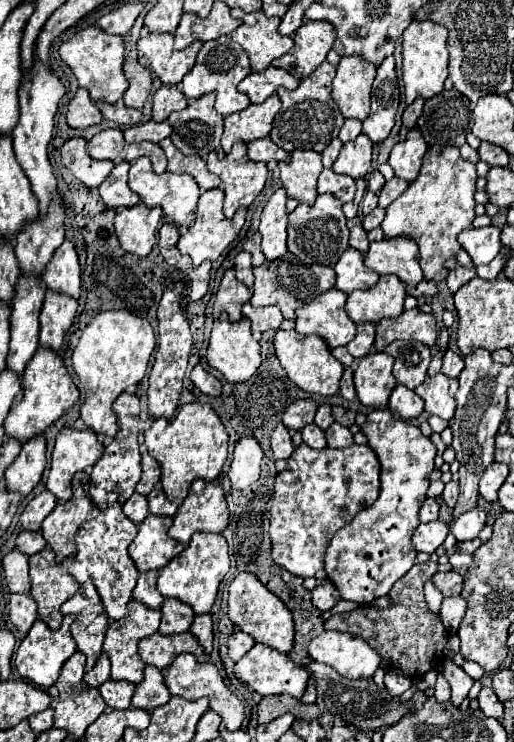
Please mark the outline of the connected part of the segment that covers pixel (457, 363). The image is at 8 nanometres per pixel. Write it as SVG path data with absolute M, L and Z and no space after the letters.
M448 350L446 352L446 356L444 356L444 362L442 362L442 374L448 374L450 378L456 378L460 372L462 372L462 368L464 368L464 360L462 360L462 356L458 356L458 354L454 354L452 350Z

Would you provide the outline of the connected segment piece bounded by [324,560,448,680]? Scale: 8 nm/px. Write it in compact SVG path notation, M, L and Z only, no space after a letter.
M428 560L424 564L414 564L410 568L410 572L406 576L402 576L396 586L392 586L388 598L390 598L390 606L388 608L374 608L374 606L358 606L356 610L348 612L348 614L334 614L330 616L330 620L326 620L324 628L326 630L338 630L338 632L350 632L350 634L356 634L360 638L364 638L374 650L380 652L380 656L388 662L390 668L400 668L406 676L410 676L412 680L418 680L422 678L422 674L426 674L428 670L432 668L438 668L442 662L444 662L444 646L448 642L448 632L446 628L442 626L442 620L440 614L434 614L426 600L424 600L424 582L428 578L432 578L436 574L436 562Z

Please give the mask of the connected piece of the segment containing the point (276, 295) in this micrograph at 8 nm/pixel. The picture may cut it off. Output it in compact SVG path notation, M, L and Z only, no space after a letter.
M286 252L282 258L272 260L272 262L264 262L262 266L254 268L254 294L250 298L250 302L254 306L278 306L284 314L284 318L294 320L294 310L304 306L306 302L314 300L316 296L324 294L326 290L334 288L336 282L336 274L334 268L330 266L322 266L322 264L304 264L300 262L294 254Z

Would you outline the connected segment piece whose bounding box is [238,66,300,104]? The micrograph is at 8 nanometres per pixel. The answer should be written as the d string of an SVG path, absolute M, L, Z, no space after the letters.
M268 66L262 72L250 72L240 84L238 90L244 92L252 104L260 104L264 102L268 96L272 96L280 86L294 90L300 84L298 78L294 78L292 74L284 72L282 68L274 68Z

